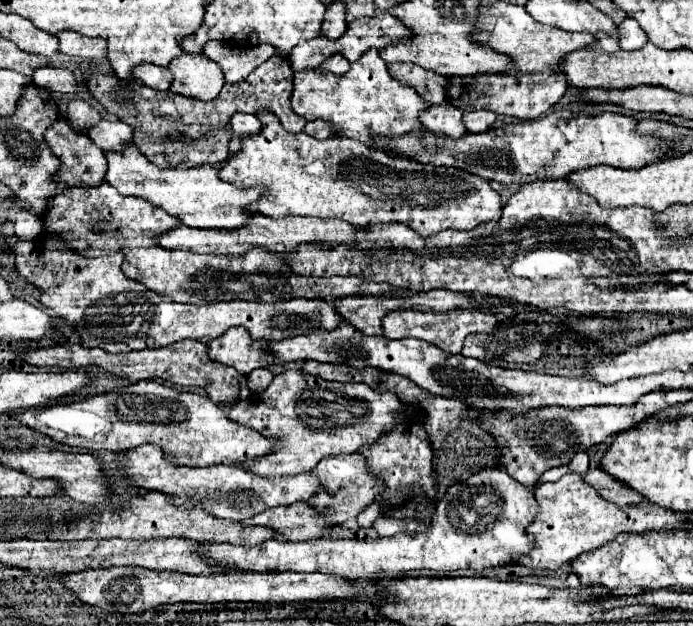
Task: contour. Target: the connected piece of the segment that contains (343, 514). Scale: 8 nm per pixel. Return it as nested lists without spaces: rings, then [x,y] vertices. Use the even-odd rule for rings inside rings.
[[[356,452],[324,458],[318,462],[318,466],[312,470],[312,474],[318,476],[320,490],[306,502],[322,514],[326,514],[326,510],[328,510],[330,514],[326,516],[326,522],[330,526],[332,524],[340,526],[346,520],[356,518],[372,502],[372,498],[382,490],[382,480],[378,480],[378,478],[370,476],[370,472],[366,472],[366,462]]]

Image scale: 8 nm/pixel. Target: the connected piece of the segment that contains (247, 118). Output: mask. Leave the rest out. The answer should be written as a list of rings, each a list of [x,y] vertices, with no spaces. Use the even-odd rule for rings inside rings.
[[[234,114],[230,120],[230,126],[234,128],[234,140],[232,140],[232,150],[238,150],[238,142],[240,142],[240,134],[256,134],[260,132],[260,120],[254,114]]]

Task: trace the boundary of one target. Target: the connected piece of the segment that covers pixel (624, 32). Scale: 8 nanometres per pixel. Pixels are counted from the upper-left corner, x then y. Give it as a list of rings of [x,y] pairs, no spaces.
[[[626,18],[622,24],[618,24],[618,44],[620,44],[620,48],[638,50],[646,42],[648,42],[648,36],[634,18]]]

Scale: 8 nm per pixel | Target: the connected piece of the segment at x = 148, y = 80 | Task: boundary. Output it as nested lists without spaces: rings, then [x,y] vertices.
[[[140,64],[132,70],[132,78],[146,84],[148,88],[168,90],[172,84],[172,72],[168,68],[158,68],[154,64]]]

